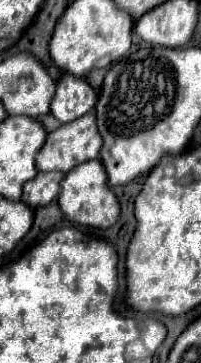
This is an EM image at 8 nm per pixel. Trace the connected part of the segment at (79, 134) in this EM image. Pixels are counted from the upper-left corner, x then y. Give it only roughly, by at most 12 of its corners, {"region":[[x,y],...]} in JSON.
{"region":[[95,114],[47,134],[37,170],[69,172],[99,158]]}

